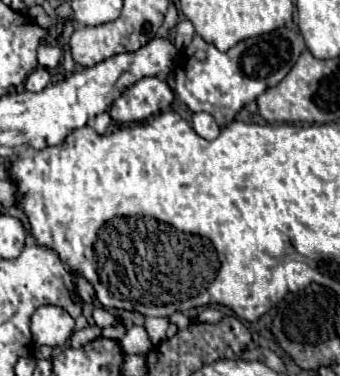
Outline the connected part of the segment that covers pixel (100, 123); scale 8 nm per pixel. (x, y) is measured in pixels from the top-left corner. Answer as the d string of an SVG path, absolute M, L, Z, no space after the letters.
M106 110L106 112L102 112L102 114L98 114L98 116L94 118L94 124L92 124L92 126L96 128L98 134L104 134L104 132L108 132L110 122L112 122L112 118L110 118L110 114L108 114L108 110Z

